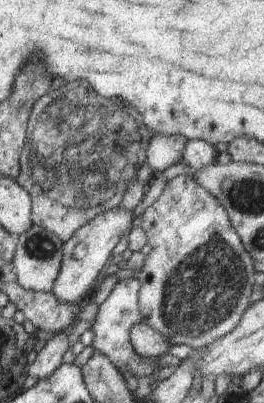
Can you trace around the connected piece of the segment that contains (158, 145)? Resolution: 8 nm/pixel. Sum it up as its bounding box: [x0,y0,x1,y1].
[145,135,188,175]

